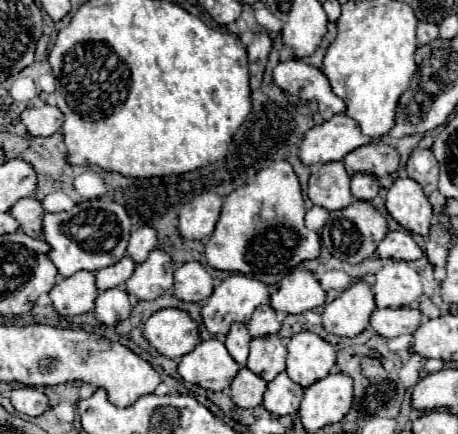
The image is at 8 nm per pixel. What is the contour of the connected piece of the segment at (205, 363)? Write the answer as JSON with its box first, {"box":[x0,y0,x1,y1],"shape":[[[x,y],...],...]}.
{"box":[177,339,241,391],"shape":[[[219,339],[201,341],[177,363],[177,373],[183,381],[207,391],[225,391],[239,369],[241,367],[225,351],[225,345]]]}

